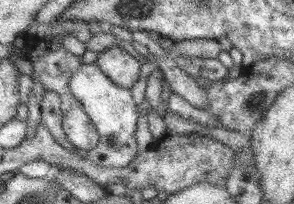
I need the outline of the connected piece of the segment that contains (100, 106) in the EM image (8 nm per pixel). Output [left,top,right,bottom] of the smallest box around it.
[66,63,138,168]

